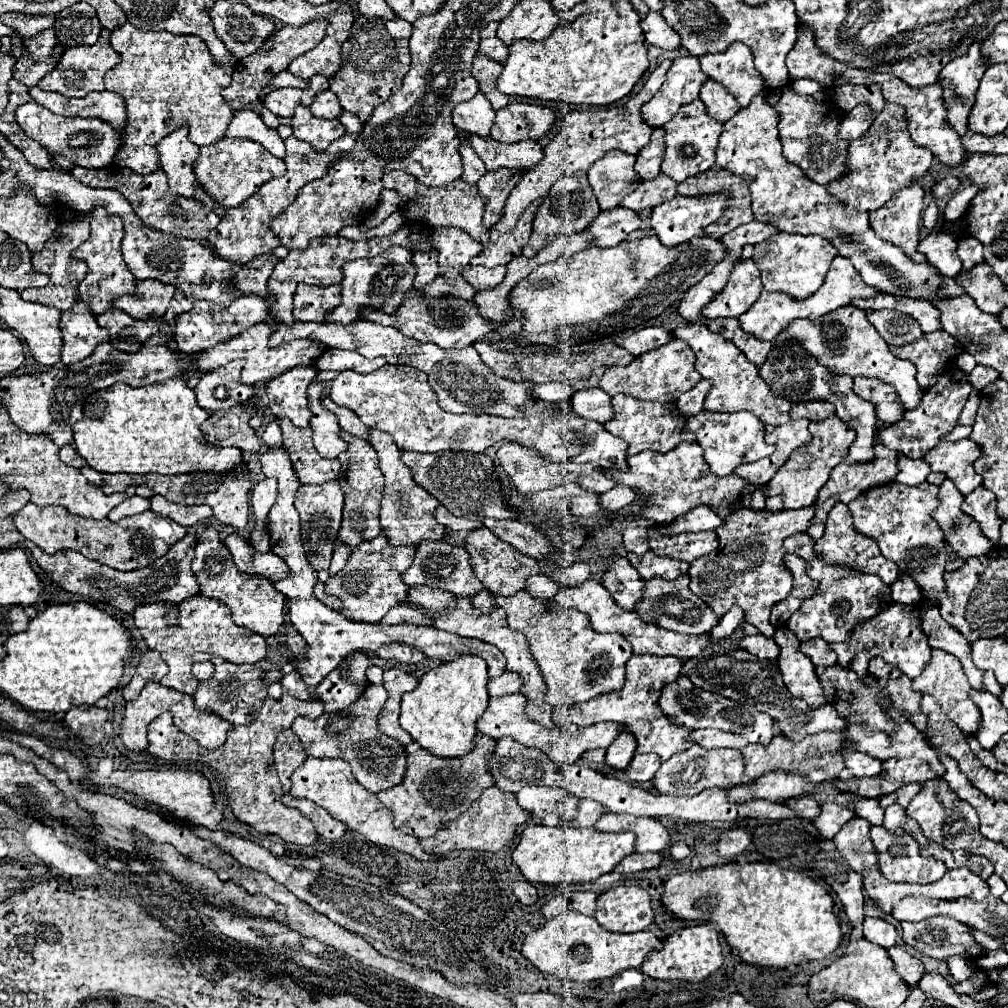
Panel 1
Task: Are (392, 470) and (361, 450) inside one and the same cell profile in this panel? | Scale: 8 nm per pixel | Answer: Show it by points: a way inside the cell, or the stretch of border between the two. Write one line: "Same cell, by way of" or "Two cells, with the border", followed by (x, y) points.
Two cells, with the border (368, 440), (375, 449), (375, 452), (377, 452), (379, 468), (384, 476), (379, 512), (382, 533)

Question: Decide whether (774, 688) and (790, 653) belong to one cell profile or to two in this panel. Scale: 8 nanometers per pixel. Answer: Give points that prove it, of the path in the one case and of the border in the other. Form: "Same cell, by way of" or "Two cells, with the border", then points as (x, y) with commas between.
Two cells, with the border (778, 661), (783, 682), (793, 696), (805, 700), (807, 704), (816, 709), (826, 703)

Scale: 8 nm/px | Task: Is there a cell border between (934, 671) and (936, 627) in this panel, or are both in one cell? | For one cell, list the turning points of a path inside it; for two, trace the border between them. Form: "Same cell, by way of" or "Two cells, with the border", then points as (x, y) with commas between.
Two cells, with the border (932, 649), (943, 650), (943, 652), (953, 654), (953, 656), (959, 659), (964, 675), (966, 675), (972, 690)

